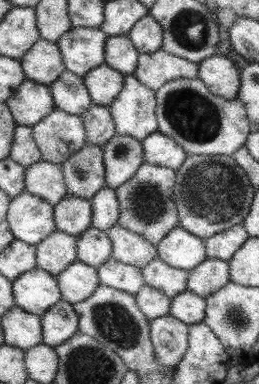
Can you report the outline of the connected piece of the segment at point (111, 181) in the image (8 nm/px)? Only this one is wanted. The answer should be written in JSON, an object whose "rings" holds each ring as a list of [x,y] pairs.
{"rings":[[[129,134],[111,138],[103,147],[107,186],[118,189],[128,182],[145,162],[142,140]]]}

